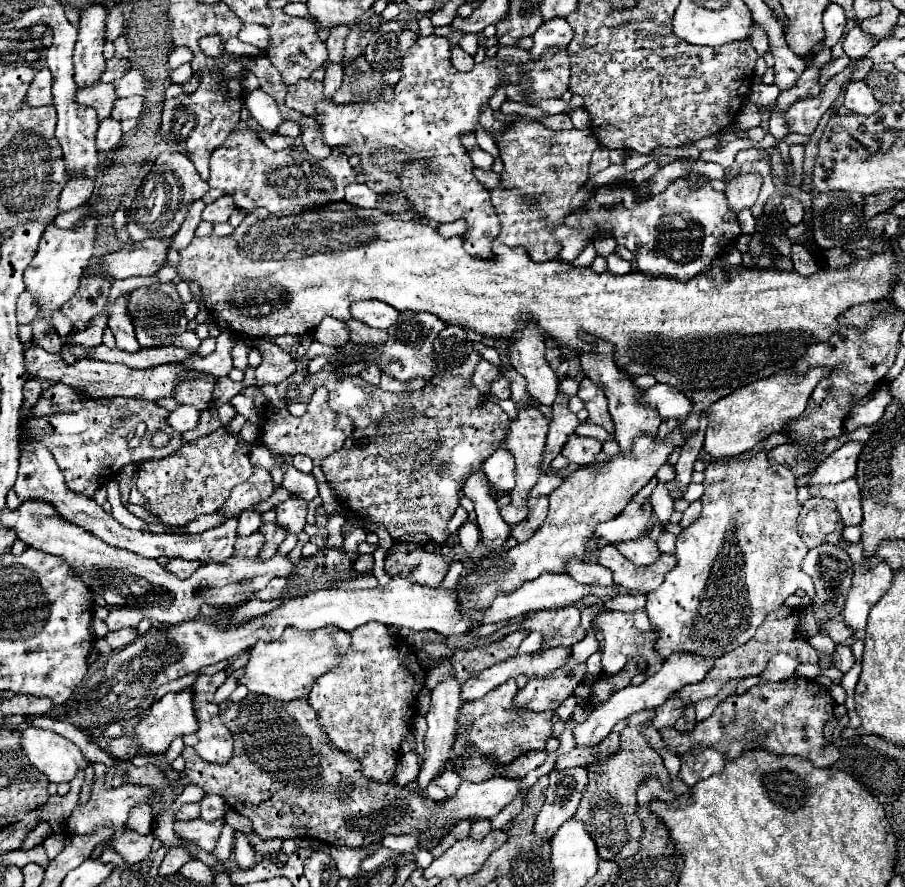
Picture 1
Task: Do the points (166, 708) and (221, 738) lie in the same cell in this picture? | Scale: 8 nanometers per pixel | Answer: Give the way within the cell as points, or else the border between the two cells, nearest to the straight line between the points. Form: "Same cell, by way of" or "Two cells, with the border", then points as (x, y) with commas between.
Two cells, with the border (182, 737), (188, 734), (193, 734), (194, 732), (198, 731), (198, 721), (196, 720), (196, 715), (193, 709), (193, 692), (191, 687)

